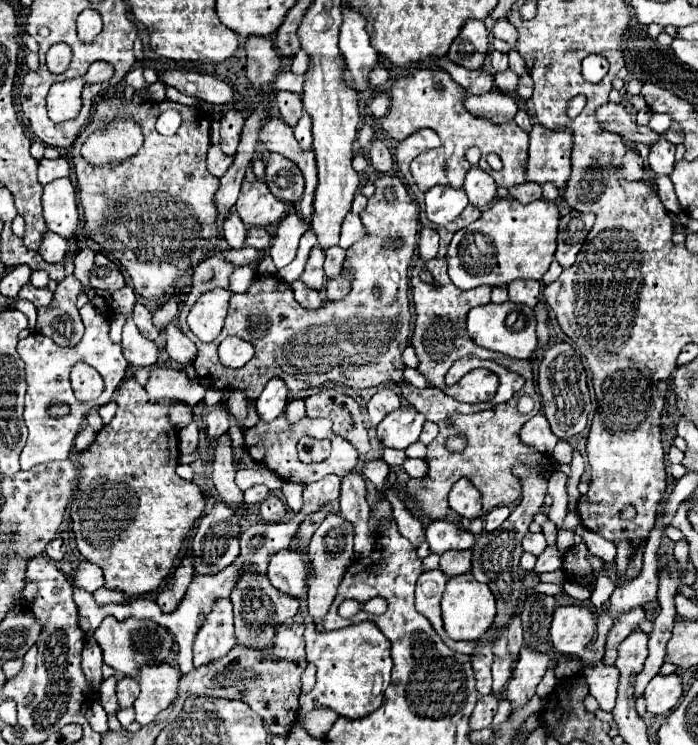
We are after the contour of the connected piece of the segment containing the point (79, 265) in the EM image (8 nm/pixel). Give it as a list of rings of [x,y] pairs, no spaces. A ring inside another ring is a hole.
[[[84,247],[76,253],[76,259],[74,259],[74,275],[80,279],[80,283],[88,289],[88,273],[92,269],[92,261],[94,261],[94,251]]]

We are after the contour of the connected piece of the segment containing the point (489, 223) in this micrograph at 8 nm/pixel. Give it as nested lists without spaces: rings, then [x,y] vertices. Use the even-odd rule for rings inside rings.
[[[498,199],[478,221],[460,229],[448,245],[448,275],[460,289],[474,289],[480,285],[500,287],[514,279],[536,279],[548,271],[554,261],[556,233],[560,211],[552,201],[532,201],[522,205],[516,199]]]

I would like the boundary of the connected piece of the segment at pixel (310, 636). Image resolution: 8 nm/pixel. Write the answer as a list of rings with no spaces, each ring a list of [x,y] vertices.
[[[308,621],[306,633],[306,661],[316,665],[316,687],[312,689],[314,701],[318,705],[336,711],[346,719],[362,719],[374,713],[382,705],[382,695],[372,695],[372,683],[376,673],[388,673],[392,669],[390,641],[378,631],[372,621],[362,621],[358,625],[348,625],[344,629],[318,633],[314,623]]]

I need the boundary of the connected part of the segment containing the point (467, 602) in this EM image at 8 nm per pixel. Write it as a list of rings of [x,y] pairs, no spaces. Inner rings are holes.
[[[472,573],[456,575],[456,577],[448,579],[448,583],[446,583],[446,589],[444,589],[444,595],[442,595],[442,617],[444,617],[444,629],[452,639],[456,639],[456,641],[478,639],[494,623],[496,599],[484,583],[478,583],[472,577]]]

